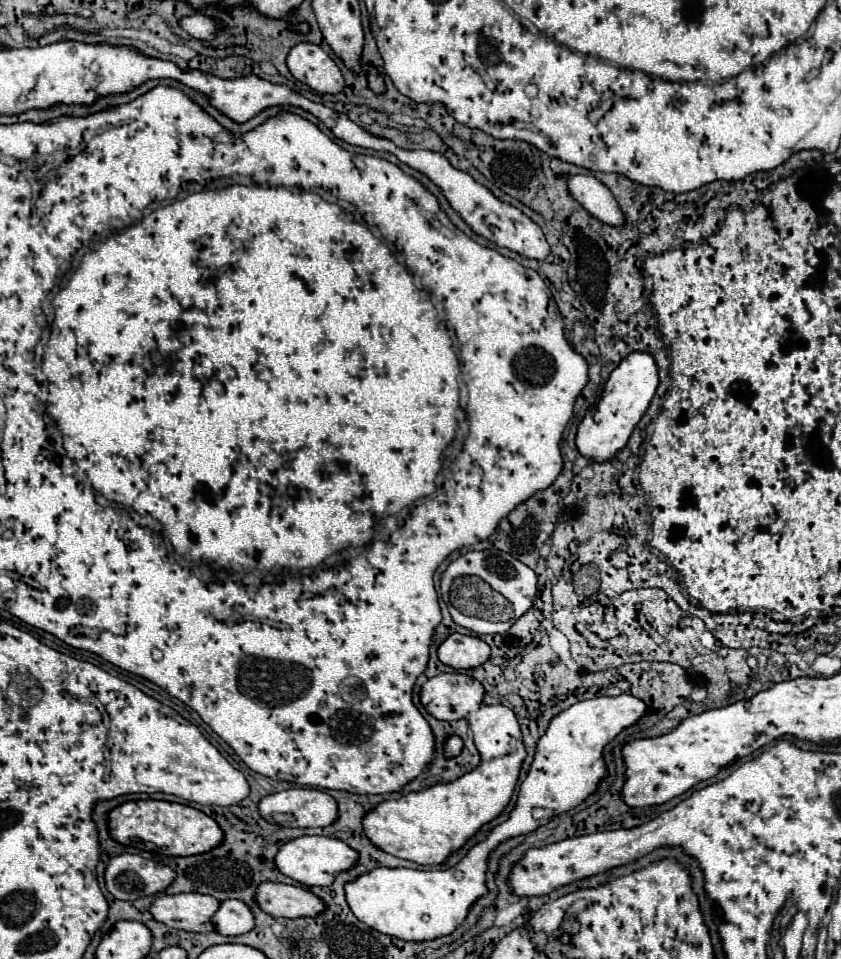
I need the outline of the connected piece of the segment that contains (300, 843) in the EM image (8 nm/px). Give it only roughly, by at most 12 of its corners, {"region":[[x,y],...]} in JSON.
{"region":[[301,836],[275,856],[281,874],[331,886],[355,850],[329,836]]}

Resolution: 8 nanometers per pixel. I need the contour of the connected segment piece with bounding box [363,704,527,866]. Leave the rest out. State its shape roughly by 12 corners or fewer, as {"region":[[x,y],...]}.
{"region":[[469,712],[481,764],[363,816],[377,848],[443,864],[499,816],[527,756],[515,714]]}

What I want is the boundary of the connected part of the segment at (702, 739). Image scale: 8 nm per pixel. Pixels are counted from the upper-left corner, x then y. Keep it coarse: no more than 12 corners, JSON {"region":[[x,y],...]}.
{"region":[[727,706],[623,744],[625,804],[691,790],[727,766]]}

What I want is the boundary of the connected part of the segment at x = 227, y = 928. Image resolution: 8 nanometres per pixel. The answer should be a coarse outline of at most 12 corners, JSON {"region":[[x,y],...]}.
{"region":[[239,900],[221,902],[211,922],[221,936],[239,936],[255,926]]}

